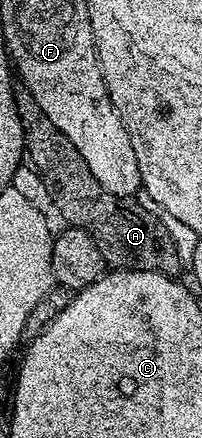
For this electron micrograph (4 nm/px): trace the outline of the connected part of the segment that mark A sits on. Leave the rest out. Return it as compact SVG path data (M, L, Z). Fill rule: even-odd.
M21 88L17 92L16 114L22 123L27 160L46 183L55 212L60 212L71 228L86 231L86 235L98 243L98 251L102 251L105 262L113 270L158 271L168 277L176 277L178 271L181 272L174 233L159 221L156 213L146 211L135 200L110 195L110 191L90 175L90 167L86 167L86 159L78 155L78 147L46 119L29 89Z

